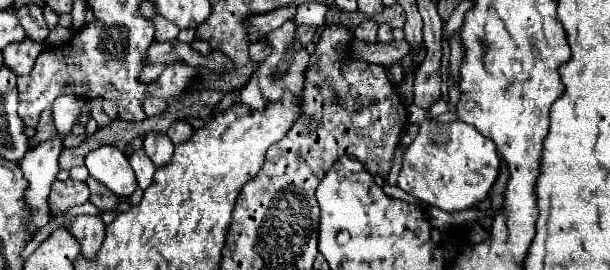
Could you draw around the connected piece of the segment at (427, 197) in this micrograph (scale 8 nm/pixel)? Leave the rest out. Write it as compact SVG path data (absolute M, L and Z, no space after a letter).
M428 119L420 125L418 137L404 151L398 187L426 201L428 205L454 213L470 209L486 199L492 183L498 177L498 167L500 155L496 145L492 139L486 139L476 127L462 121L438 123Z

